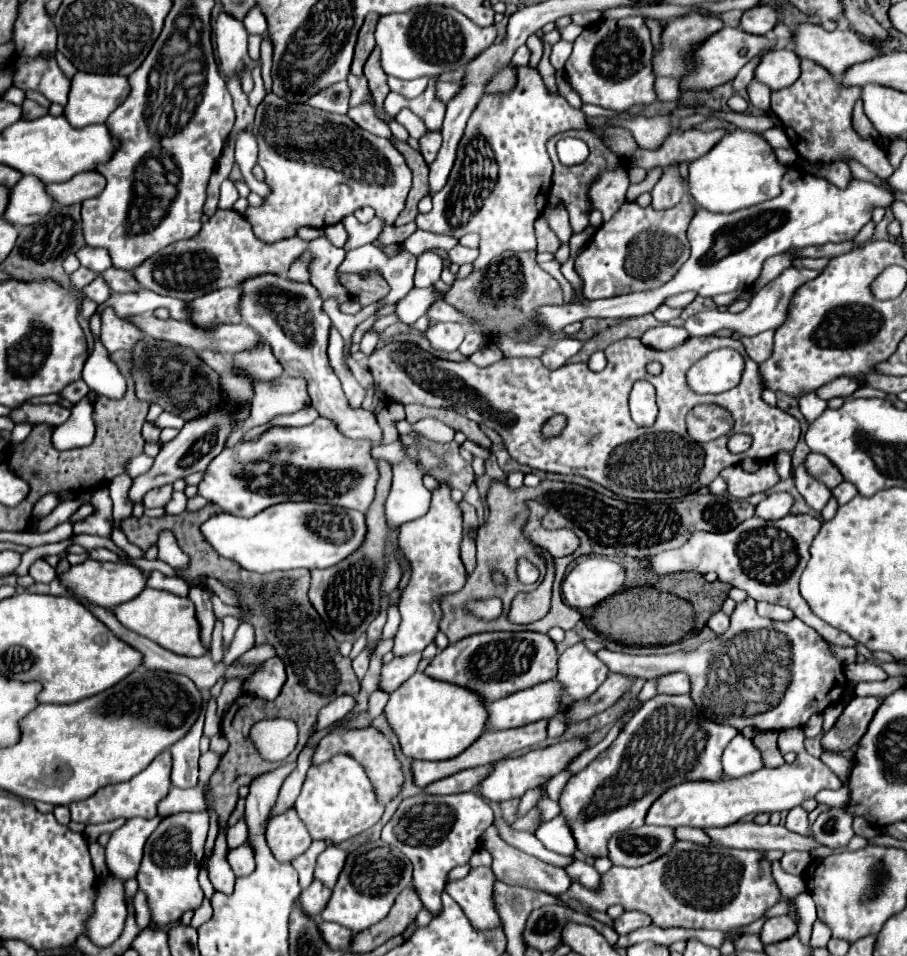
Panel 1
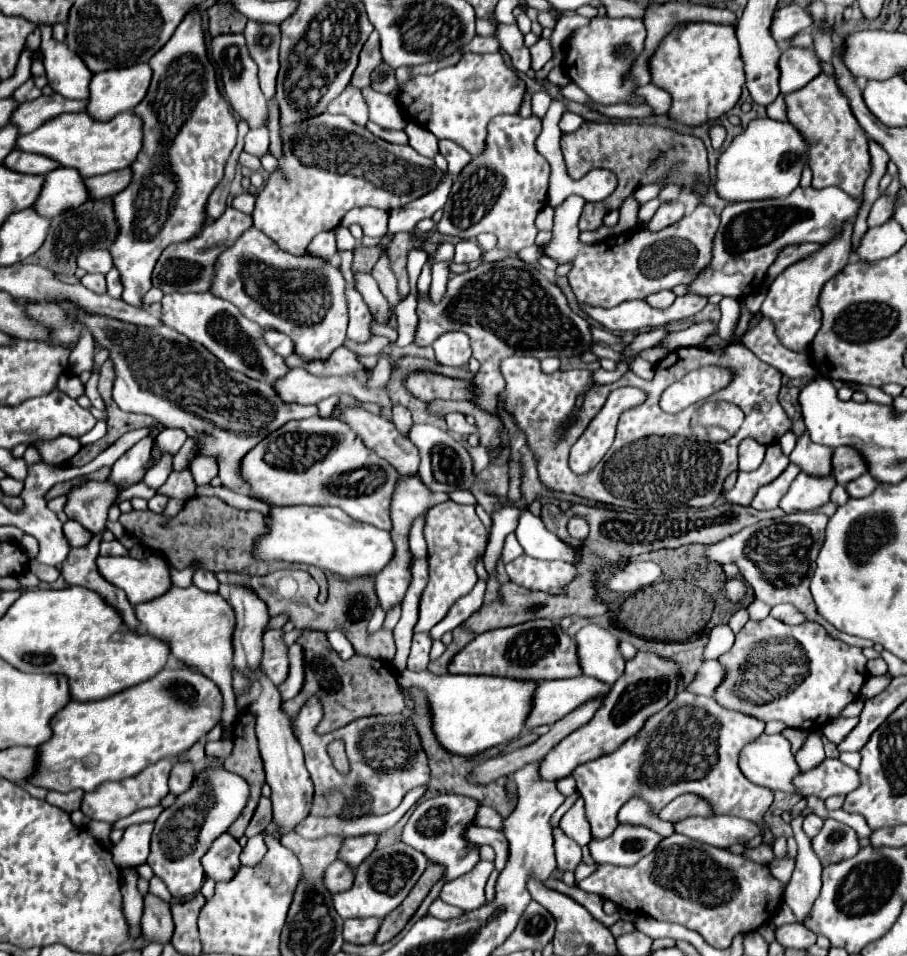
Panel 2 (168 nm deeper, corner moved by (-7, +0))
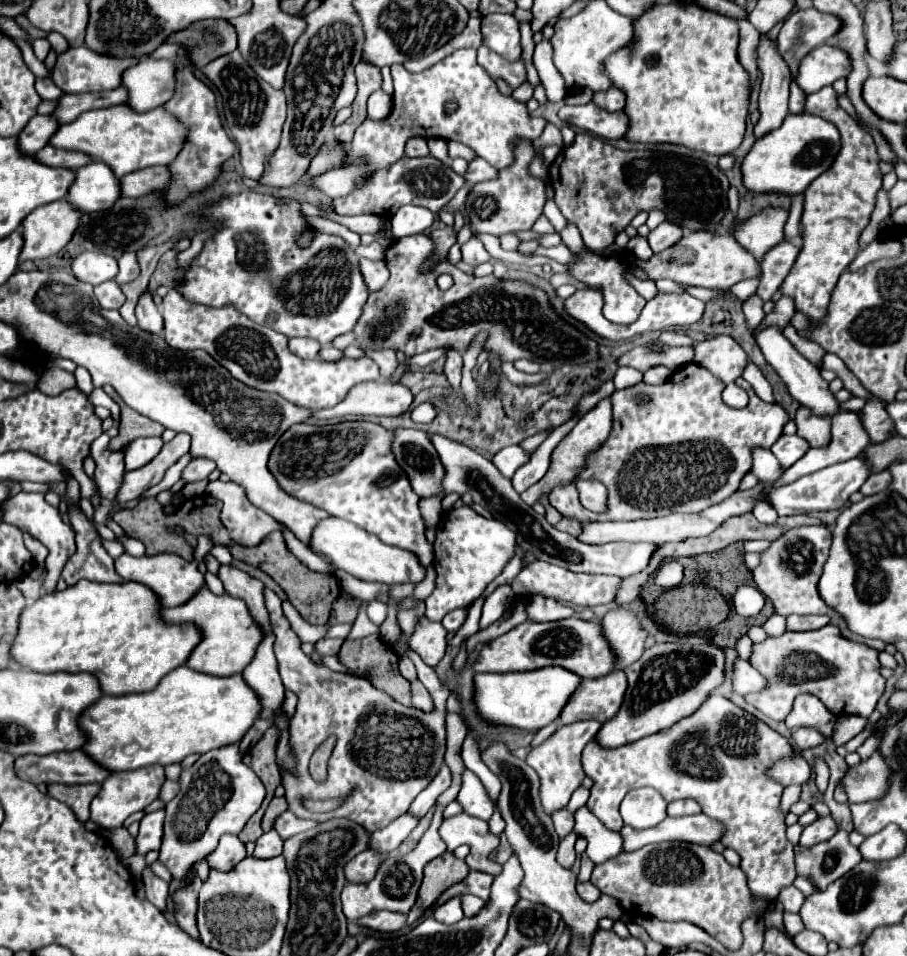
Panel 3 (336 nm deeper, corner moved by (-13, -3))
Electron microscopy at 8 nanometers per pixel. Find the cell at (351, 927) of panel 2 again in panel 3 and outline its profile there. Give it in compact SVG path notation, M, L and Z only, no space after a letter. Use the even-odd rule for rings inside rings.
M373 911L373 915L365 915L357 923L361 927L369 927L379 933L389 933L389 931L393 933L405 925L405 919L407 919L407 915L401 915L395 911Z

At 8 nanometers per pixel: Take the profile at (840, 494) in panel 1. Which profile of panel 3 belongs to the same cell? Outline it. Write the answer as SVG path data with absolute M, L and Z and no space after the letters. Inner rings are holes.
M879 471L879 473L873 473L861 487L861 493L863 495L875 495L875 493L881 493L883 489L887 489L891 485L891 475L889 471Z

